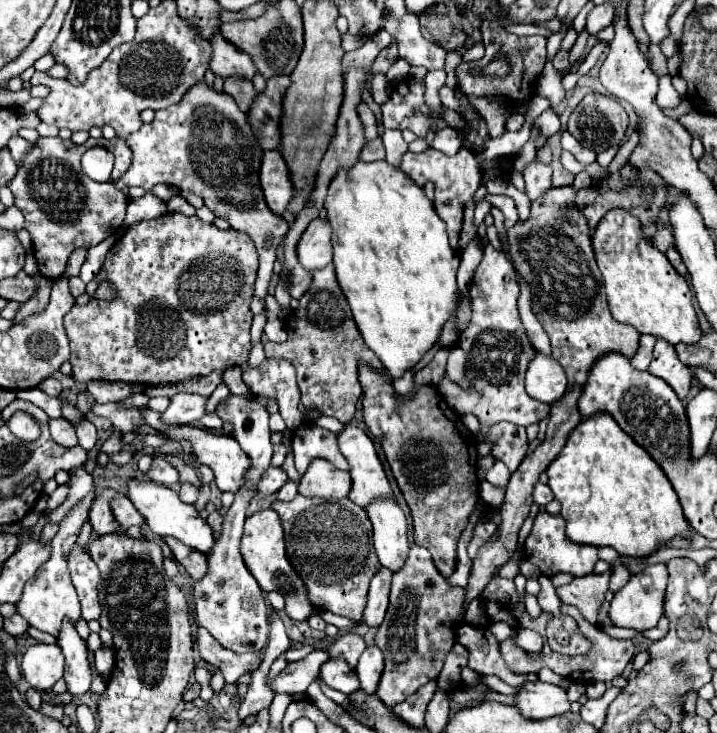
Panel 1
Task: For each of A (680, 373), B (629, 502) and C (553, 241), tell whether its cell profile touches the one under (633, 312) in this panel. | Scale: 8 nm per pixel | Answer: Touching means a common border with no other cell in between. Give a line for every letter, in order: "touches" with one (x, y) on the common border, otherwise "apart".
A: touches (666, 341)
B: apart
C: touches (606, 293)

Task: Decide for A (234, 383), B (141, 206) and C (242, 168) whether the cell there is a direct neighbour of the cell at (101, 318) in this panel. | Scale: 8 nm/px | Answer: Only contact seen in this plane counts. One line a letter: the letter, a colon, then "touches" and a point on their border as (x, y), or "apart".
A: touches (234, 367)
B: touches (145, 219)
C: touches (256, 252)

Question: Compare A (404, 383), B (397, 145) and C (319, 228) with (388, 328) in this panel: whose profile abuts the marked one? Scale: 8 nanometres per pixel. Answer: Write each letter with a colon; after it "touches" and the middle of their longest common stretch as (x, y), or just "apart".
A: touches (402, 375)
B: touches (391, 165)
C: touches (330, 238)

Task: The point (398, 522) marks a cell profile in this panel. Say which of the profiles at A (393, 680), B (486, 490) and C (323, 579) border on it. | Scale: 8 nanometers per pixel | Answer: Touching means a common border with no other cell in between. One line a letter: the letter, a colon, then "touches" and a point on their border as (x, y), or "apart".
A: touches (405, 562)
B: apart
C: touches (372, 538)

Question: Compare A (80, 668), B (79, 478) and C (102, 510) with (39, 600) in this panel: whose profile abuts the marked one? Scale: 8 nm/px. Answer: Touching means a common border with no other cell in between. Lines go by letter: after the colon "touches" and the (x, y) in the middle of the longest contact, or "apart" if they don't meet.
A: touches (62, 623)
B: touches (75, 504)
C: touches (90, 507)

